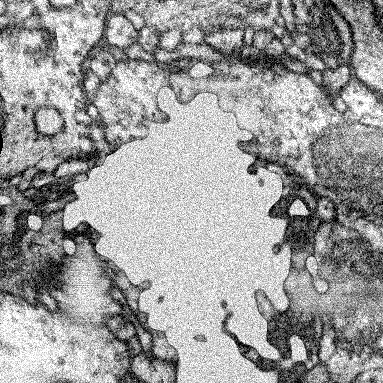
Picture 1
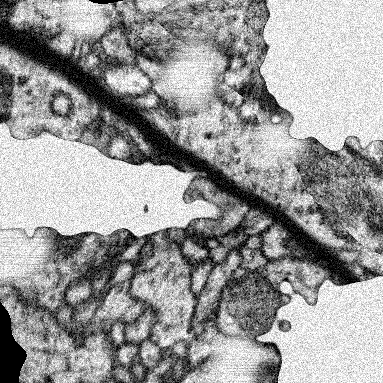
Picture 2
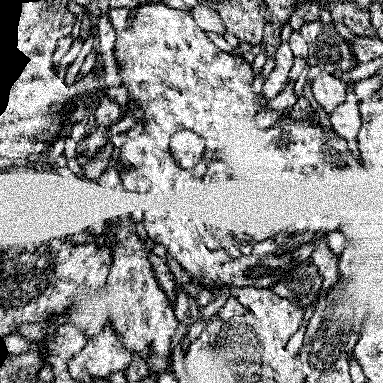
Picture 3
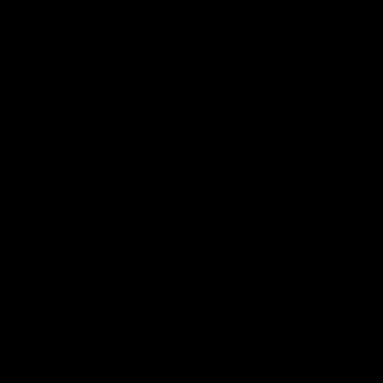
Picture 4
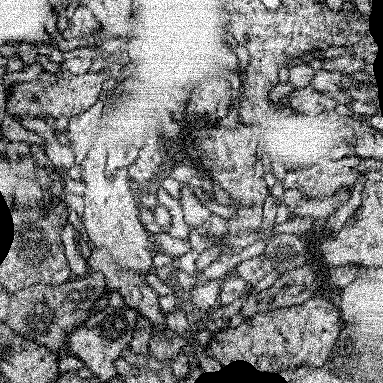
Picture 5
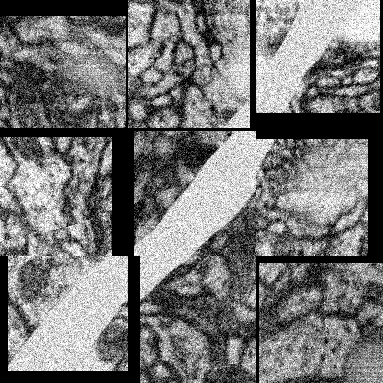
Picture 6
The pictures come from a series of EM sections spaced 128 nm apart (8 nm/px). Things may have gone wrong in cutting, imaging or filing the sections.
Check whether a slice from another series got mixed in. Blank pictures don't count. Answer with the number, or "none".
none

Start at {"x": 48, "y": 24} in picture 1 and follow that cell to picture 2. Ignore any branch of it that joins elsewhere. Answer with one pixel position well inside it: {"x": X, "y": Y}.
{"x": 44, "y": 16}

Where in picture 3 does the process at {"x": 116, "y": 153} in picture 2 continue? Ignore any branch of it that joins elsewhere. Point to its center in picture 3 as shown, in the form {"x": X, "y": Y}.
{"x": 88, "y": 65}

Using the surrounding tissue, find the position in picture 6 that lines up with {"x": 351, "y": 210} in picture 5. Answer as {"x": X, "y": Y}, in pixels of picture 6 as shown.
{"x": 351, "y": 227}

